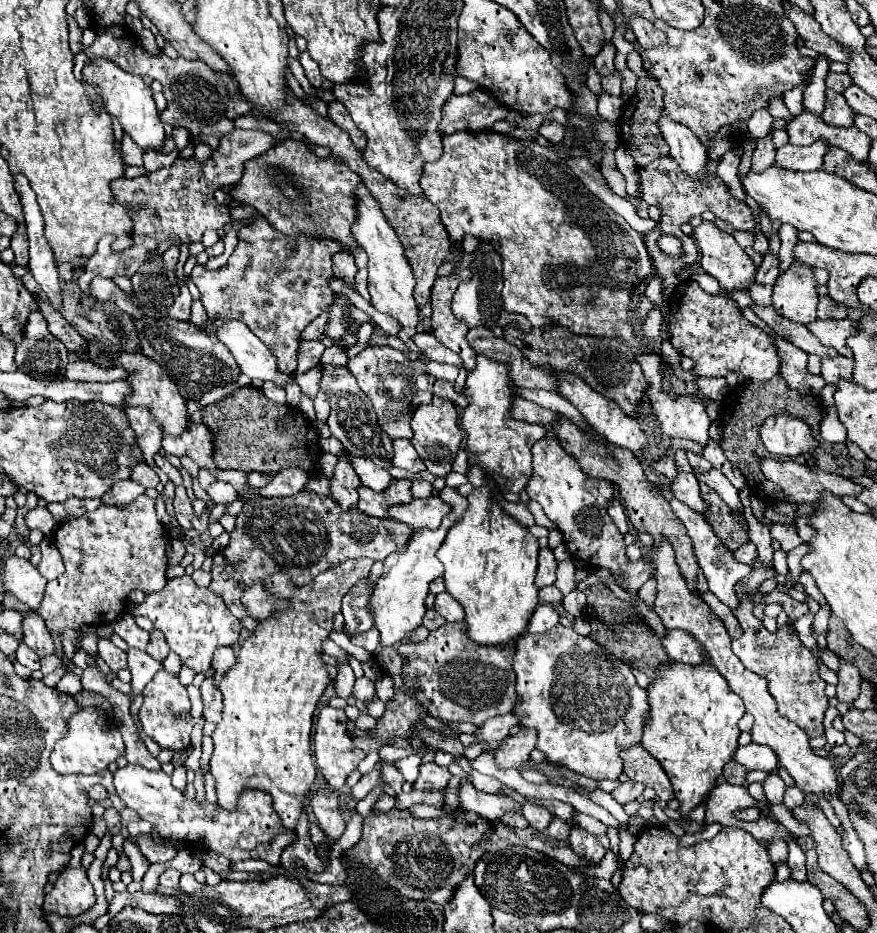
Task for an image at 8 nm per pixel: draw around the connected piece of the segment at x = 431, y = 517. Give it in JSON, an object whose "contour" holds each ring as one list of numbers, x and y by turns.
{"contour":[[438,496,430,498,412,498,408,504,394,504,388,508,390,516,414,526,414,528,438,528,442,518,450,512,450,506]]}

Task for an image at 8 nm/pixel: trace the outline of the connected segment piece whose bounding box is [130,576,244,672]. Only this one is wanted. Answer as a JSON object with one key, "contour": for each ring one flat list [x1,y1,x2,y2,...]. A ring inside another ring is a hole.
{"contour":[[190,576,172,578,160,592,148,594,142,604,130,604,130,614,150,618,156,630,164,632,170,650,194,672,206,672,210,668,212,652,218,646,234,646,244,628,216,592,198,586]]}

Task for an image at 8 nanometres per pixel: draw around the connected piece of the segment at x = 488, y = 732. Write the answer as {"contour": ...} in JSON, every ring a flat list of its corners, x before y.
{"contour":[[512,712,502,714,502,716,494,716,494,720,486,720,486,724,480,726,480,730,478,730,476,736,482,742,494,744,494,742,504,740,510,734,510,728,516,726,516,724,518,724,518,716,514,716]]}

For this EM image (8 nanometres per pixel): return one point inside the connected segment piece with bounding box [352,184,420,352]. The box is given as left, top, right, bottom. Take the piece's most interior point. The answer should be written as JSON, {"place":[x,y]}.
{"place":[390,281]}

